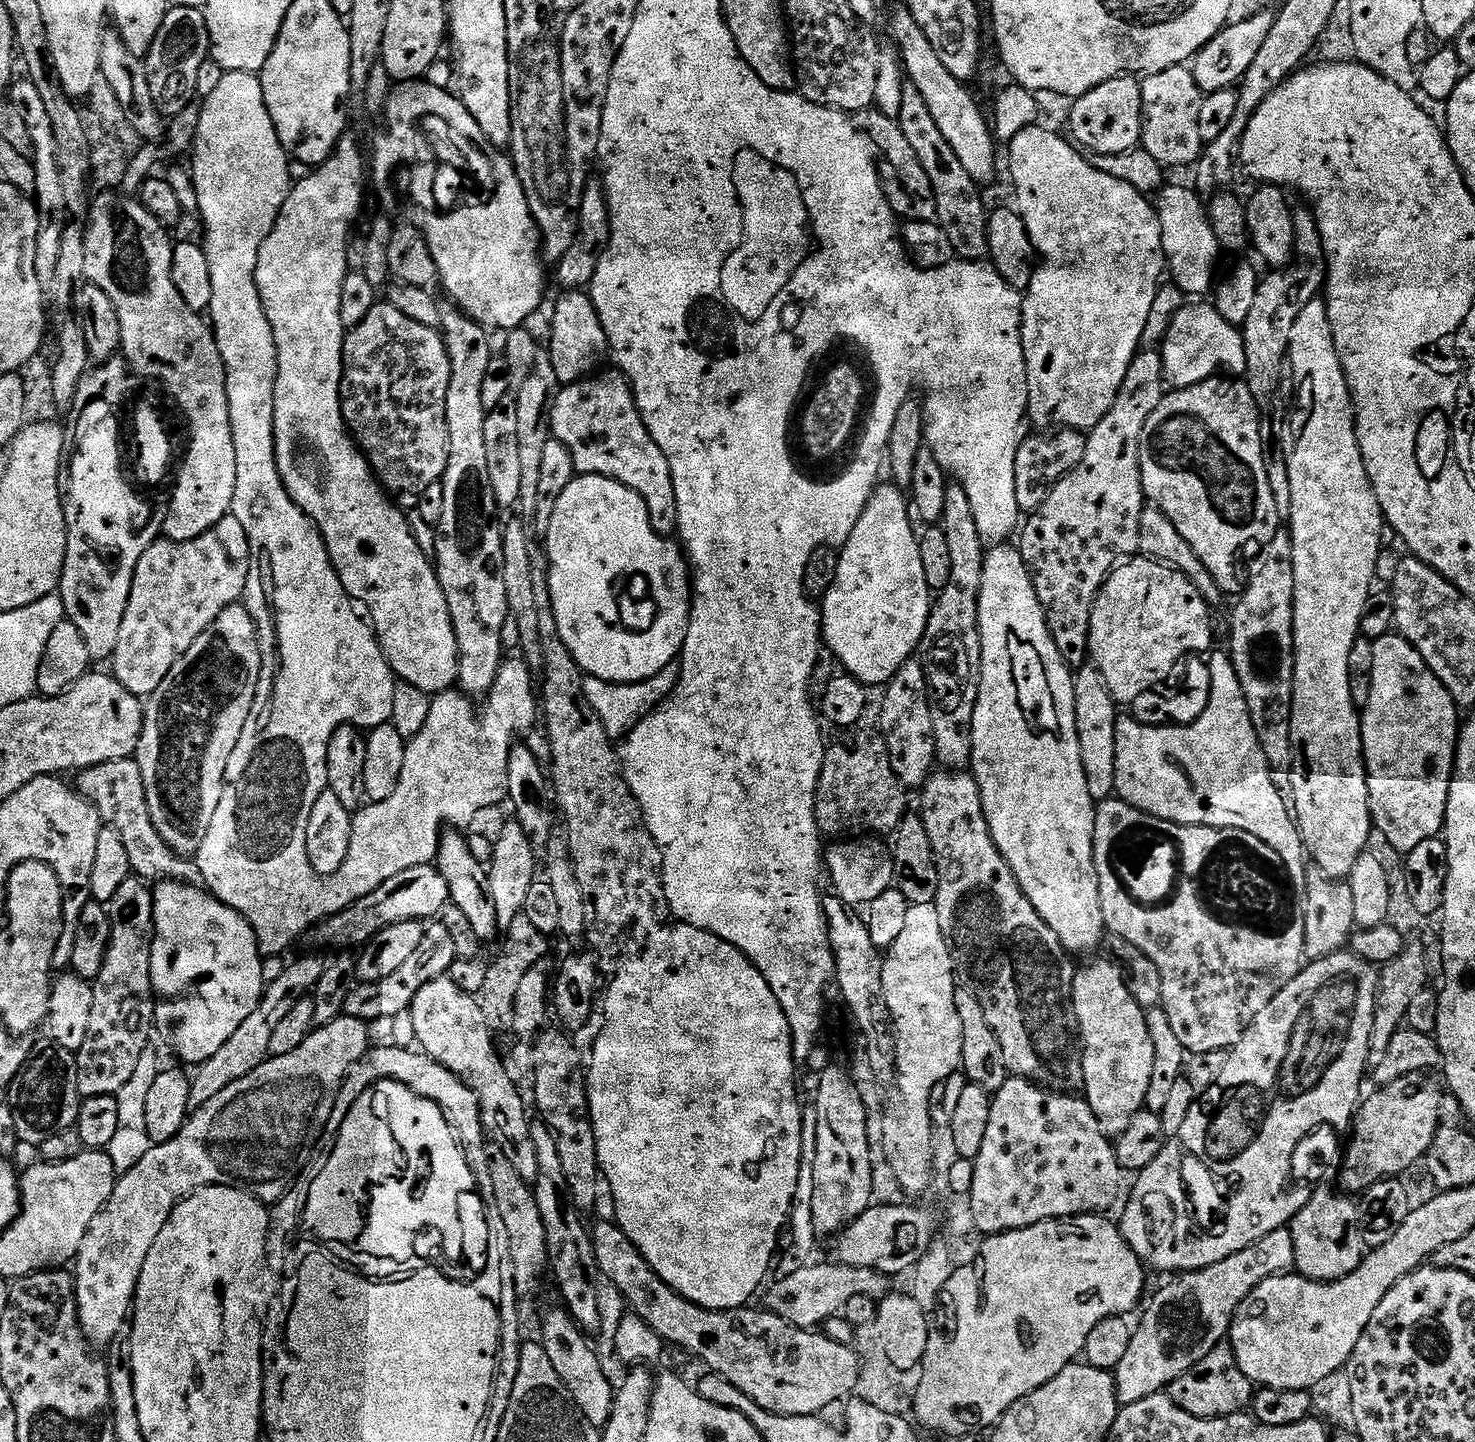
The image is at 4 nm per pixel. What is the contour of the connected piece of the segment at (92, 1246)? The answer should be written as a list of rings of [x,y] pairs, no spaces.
[[[347,1014],[338,1017],[334,1022],[330,1022],[326,1026],[316,1028],[308,1035],[306,1042],[302,1042],[302,1046],[298,1046],[298,1050],[290,1050],[290,1054],[282,1054],[281,1056],[274,1056],[265,1060],[264,1063],[258,1065],[250,1074],[246,1074],[246,1078],[238,1078],[238,1082],[226,1086],[226,1090],[222,1090],[222,1094],[214,1094],[214,1098],[210,1098],[210,1102],[206,1102],[189,1115],[182,1131],[174,1138],[170,1138],[170,1142],[155,1145],[146,1154],[146,1158],[142,1158],[142,1162],[138,1162],[138,1166],[134,1166],[134,1170],[123,1173],[117,1179],[114,1190],[106,1202],[106,1206],[97,1214],[94,1222],[90,1222],[90,1230],[86,1234],[86,1238],[82,1238],[82,1246],[78,1250],[74,1261],[76,1309],[78,1310],[78,1318],[80,1319],[80,1330],[85,1340],[88,1341],[93,1349],[107,1350],[112,1344],[112,1339],[125,1331],[126,1325],[130,1320],[130,1313],[134,1308],[136,1283],[142,1274],[142,1266],[146,1262],[146,1254],[150,1254],[150,1246],[154,1246],[154,1238],[158,1238],[158,1234],[162,1234],[162,1226],[166,1226],[170,1214],[180,1201],[185,1200],[187,1196],[191,1196],[193,1192],[197,1192],[200,1188],[210,1187],[211,1184],[226,1186],[227,1188],[240,1188],[243,1192],[250,1193],[254,1199],[265,1202],[281,1200],[288,1193],[289,1188],[292,1187],[297,1176],[300,1175],[300,1169],[306,1166],[306,1162],[310,1158],[310,1154],[314,1150],[318,1138],[322,1138],[322,1134],[326,1130],[326,1122],[330,1122],[330,1110],[334,1110],[336,1099],[338,1098],[345,1078],[348,1076],[348,1071],[370,1050],[370,1043],[368,1044],[368,1028],[369,1025],[365,1021],[355,1020]]]

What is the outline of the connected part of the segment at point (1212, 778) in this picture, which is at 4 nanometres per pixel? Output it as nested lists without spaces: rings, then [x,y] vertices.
[[[1224,650],[1215,652],[1210,656],[1210,698],[1206,702],[1206,710],[1202,710],[1202,714],[1192,724],[1157,726],[1144,724],[1135,718],[1117,719],[1116,792],[1119,799],[1125,800],[1130,806],[1166,822],[1246,830],[1246,834],[1262,838],[1262,842],[1266,842],[1266,846],[1270,846],[1270,850],[1282,858],[1293,893],[1302,896],[1305,892],[1308,860],[1300,831],[1296,828],[1293,813],[1286,803],[1285,793],[1278,791],[1272,781],[1273,771],[1262,754],[1258,734],[1254,734],[1254,722],[1250,722],[1250,710],[1242,694],[1242,682],[1238,682],[1238,674],[1232,665],[1232,657]]]

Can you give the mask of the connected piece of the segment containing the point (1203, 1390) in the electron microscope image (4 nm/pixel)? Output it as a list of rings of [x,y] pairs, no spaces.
[[[1227,1343],[1219,1344],[1214,1350],[1202,1358],[1182,1378],[1178,1378],[1166,1389],[1166,1394],[1186,1414],[1197,1416],[1203,1420],[1217,1420],[1223,1416],[1235,1416],[1243,1413],[1252,1403],[1254,1385],[1242,1374],[1238,1362],[1234,1358],[1231,1347]]]

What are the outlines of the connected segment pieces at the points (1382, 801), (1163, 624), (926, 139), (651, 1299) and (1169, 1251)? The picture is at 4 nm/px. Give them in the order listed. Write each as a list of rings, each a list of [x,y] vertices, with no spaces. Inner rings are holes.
[[[1399,634],[1375,637],[1374,670],[1370,698],[1362,710],[1360,733],[1364,747],[1364,765],[1368,771],[1368,801],[1372,826],[1396,852],[1407,854],[1414,846],[1427,840],[1435,840],[1444,831],[1446,806],[1456,766],[1458,743],[1458,706],[1442,682],[1426,666],[1422,654],[1410,646]]]
[[[1143,554],[1137,555],[1135,558],[1125,559],[1123,562],[1113,568],[1104,585],[1100,587],[1100,592],[1096,595],[1092,602],[1092,613],[1090,614],[1090,630],[1088,631],[1088,650],[1090,660],[1094,667],[1100,671],[1102,678],[1106,682],[1106,686],[1110,690],[1110,694],[1115,698],[1117,705],[1128,706],[1133,700],[1139,698],[1144,692],[1148,692],[1148,684],[1152,684],[1152,680],[1158,680],[1163,672],[1168,672],[1168,668],[1172,668],[1172,660],[1176,660],[1176,656],[1180,656],[1180,652],[1185,652],[1188,648],[1201,648],[1205,653],[1213,647],[1212,644],[1212,616],[1210,613],[1210,605],[1204,599],[1203,594],[1191,584],[1182,573],[1177,572],[1175,568],[1159,561],[1153,560]]]
[[[905,83],[899,122],[902,134],[906,134],[910,146],[914,146],[914,154],[918,154],[918,162],[922,162],[922,170],[926,170],[926,178],[930,178],[936,203],[936,220],[950,240],[953,253],[962,260],[979,261],[988,246],[990,213],[988,208],[984,209],[984,200],[980,197],[981,185],[972,180],[970,174],[966,174],[962,162],[958,162],[958,154],[954,154],[942,130],[938,130],[926,101],[922,94],[918,94],[918,86]]]
[[[600,1220],[590,1228],[599,1275],[603,1279],[605,1276],[624,1295],[625,1302],[632,1307],[629,1309],[639,1320],[649,1324],[665,1345],[673,1344],[676,1348],[693,1352],[708,1367],[705,1369],[709,1373],[730,1382],[762,1410],[776,1416],[815,1416],[839,1400],[847,1401],[855,1393],[862,1363],[861,1357],[856,1357],[855,1347],[840,1345],[820,1330],[796,1328],[781,1316],[775,1316],[767,1310],[759,1312],[753,1306],[733,1308],[730,1312],[715,1312],[682,1298],[645,1262],[620,1225],[608,1220]]]
[[[1351,950],[1335,952],[1335,954],[1329,956],[1327,960],[1313,960],[1307,966],[1301,968],[1300,973],[1274,998],[1274,1002],[1270,1002],[1270,1006],[1266,1006],[1266,1010],[1262,1010],[1262,1014],[1258,1014],[1258,1018],[1254,1018],[1254,1022],[1246,1030],[1246,1034],[1228,1052],[1228,1061],[1226,1062],[1226,1066],[1222,1069],[1222,1074],[1218,1074],[1218,1082],[1214,1086],[1210,1086],[1206,1089],[1202,1095],[1193,1102],[1190,1106],[1190,1114],[1186,1114],[1186,1122],[1182,1122],[1182,1127],[1179,1128],[1178,1134],[1167,1137],[1164,1149],[1160,1151],[1158,1158],[1154,1158],[1154,1162],[1150,1162],[1150,1166],[1146,1166],[1135,1177],[1136,1185],[1133,1186],[1132,1193],[1128,1196],[1128,1205],[1124,1208],[1124,1217],[1118,1220],[1118,1227],[1120,1233],[1126,1238],[1132,1255],[1136,1256],[1141,1264],[1147,1266],[1149,1269],[1157,1268],[1160,1272],[1172,1272],[1168,1274],[1196,1272],[1200,1268],[1214,1266],[1214,1262],[1222,1262],[1222,1258],[1230,1258],[1230,1254],[1238,1254],[1238,1250],[1246,1250],[1251,1244],[1257,1244],[1258,1241],[1262,1238],[1266,1238],[1274,1230],[1285,1227],[1285,1225],[1296,1217],[1296,1212],[1302,1210],[1302,1206],[1306,1206],[1305,1200],[1296,1200],[1296,1196],[1284,1196],[1284,1176],[1288,1176],[1288,1156],[1292,1156],[1292,1148],[1298,1148],[1296,1140],[1303,1140],[1304,1132],[1308,1132],[1308,1128],[1312,1128],[1312,1124],[1320,1124],[1320,1120],[1332,1120],[1332,1124],[1351,1125],[1353,1123],[1354,1117],[1358,1111],[1358,1105],[1362,1100],[1362,1095],[1360,1096],[1360,1083],[1363,1082],[1364,1072],[1366,1073],[1366,1069],[1368,1068],[1368,1051],[1370,1050],[1370,1034],[1374,1026],[1374,1006],[1376,1005],[1377,983],[1378,972],[1373,965],[1360,959],[1360,957],[1356,956]]]

